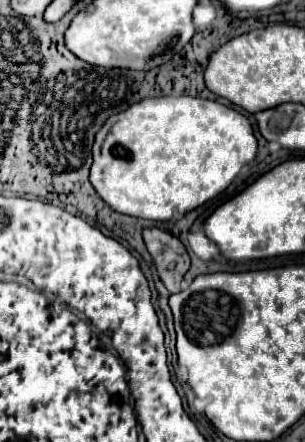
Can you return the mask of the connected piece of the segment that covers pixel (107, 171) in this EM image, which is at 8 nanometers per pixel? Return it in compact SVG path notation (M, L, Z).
M157 96L139 100L117 116L111 116L97 132L91 152L93 164L89 180L95 192L115 212L163 222L175 214L187 214L221 194L235 180L241 166L255 158L257 140L251 122L225 104L191 96Z

